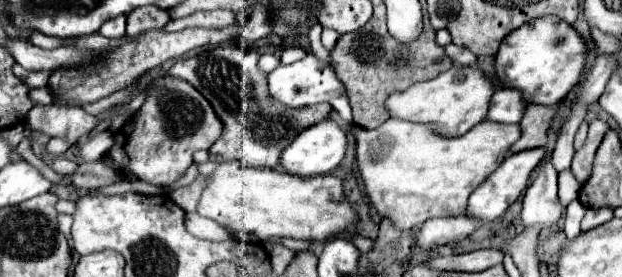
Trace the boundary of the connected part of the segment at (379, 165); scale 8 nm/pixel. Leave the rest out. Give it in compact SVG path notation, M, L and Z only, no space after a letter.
M387 119L381 127L369 131L353 127L355 143L357 143L357 167L365 181L367 195L381 217L393 219L399 229L419 227L431 217L457 217L467 209L469 195L503 163L511 145L521 137L521 125L505 125L497 121L481 121L477 127L467 131L461 137L443 137L435 129L435 125L419 125L401 119Z

